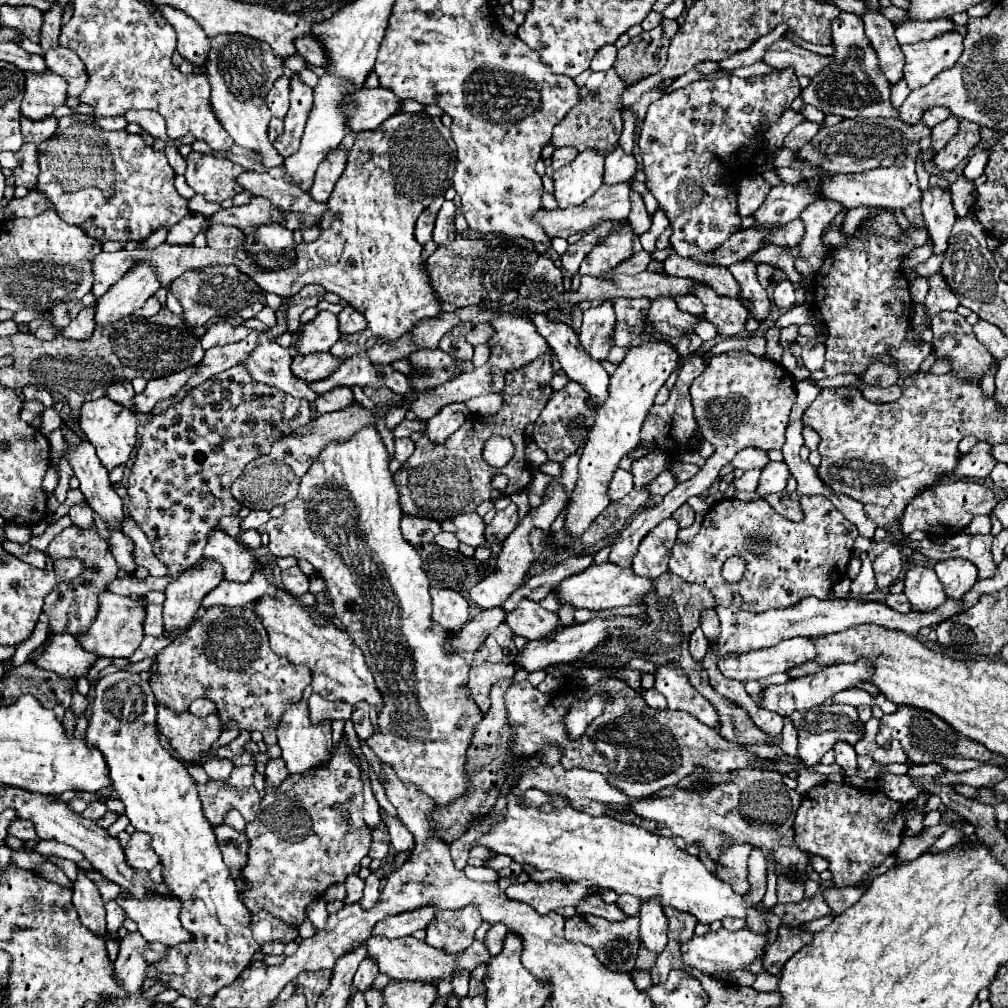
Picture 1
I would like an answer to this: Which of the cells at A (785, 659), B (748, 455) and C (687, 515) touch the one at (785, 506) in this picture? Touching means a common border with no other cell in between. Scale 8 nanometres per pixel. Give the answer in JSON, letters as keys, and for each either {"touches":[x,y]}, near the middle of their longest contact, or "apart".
{"A":"apart","B":"apart","C":"apart"}

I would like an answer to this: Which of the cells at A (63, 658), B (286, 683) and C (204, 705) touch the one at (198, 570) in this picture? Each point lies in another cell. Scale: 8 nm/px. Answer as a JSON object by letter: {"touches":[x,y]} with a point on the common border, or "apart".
{"A":"apart","B":{"touches":[186,630]},"C":"apart"}

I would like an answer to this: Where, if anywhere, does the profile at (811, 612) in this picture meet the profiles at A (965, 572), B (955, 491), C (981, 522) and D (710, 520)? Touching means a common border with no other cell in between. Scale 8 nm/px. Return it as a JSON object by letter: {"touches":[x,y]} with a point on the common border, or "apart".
{"A":{"touches":[953,597]},"B":"apart","C":"apart","D":{"touches":[780,608]}}

